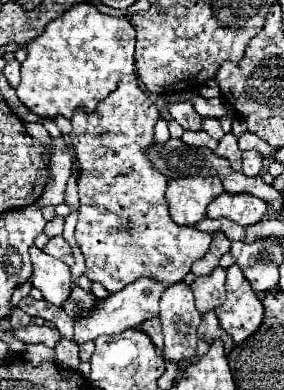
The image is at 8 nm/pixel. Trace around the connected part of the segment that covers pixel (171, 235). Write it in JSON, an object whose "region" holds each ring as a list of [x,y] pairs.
{"region":[[[136,74],[122,76],[118,80],[118,88],[106,100],[102,100],[102,104],[98,104],[96,112],[88,116],[86,112],[76,110],[72,118],[74,130],[70,138],[80,162],[80,210],[76,224],[76,242],[86,260],[86,278],[92,282],[100,282],[110,294],[120,292],[142,276],[156,278],[164,284],[182,282],[184,276],[190,272],[190,266],[208,252],[212,242],[210,234],[200,232],[194,226],[178,226],[168,214],[164,196],[168,178],[162,176],[146,156],[146,150],[154,144],[154,126],[158,118],[162,118],[162,114],[140,88]]]}

